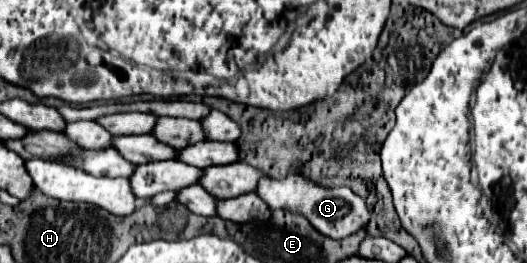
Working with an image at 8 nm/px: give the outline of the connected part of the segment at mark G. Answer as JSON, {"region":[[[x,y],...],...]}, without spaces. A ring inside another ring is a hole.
{"region":[[[294,164],[288,168],[286,176],[282,180],[272,178],[272,176],[262,176],[256,186],[256,194],[268,204],[270,210],[286,210],[286,212],[296,212],[306,216],[306,220],[324,236],[330,236],[334,240],[346,238],[366,226],[370,214],[362,198],[358,198],[350,188],[340,186],[340,188],[326,188],[314,180],[310,180],[302,172],[302,164]]]}

